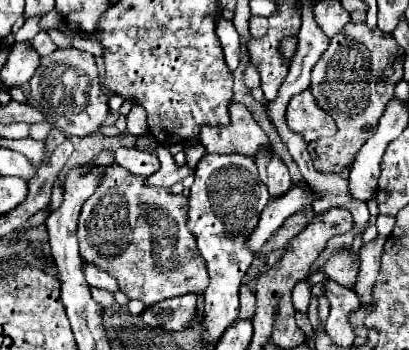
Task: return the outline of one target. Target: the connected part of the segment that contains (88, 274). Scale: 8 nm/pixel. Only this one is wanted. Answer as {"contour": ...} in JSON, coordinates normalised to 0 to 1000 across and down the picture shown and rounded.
{"contour":[[[208,754],[208,794],[213,794],[218,817],[227,817],[227,823],[252,823],[252,829],[267,829],[267,834],[291,829],[291,806],[276,789],[267,789],[262,777],[252,777],[247,766],[237,766],[237,760]]]}

